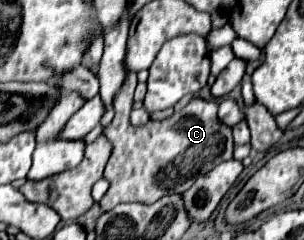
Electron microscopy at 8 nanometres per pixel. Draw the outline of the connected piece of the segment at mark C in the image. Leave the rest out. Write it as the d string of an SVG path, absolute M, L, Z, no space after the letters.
M128 72L124 86L114 100L116 116L104 128L104 136L112 144L112 154L104 170L104 178L110 182L110 188L100 200L100 208L104 212L120 202L154 202L170 192L182 192L182 188L190 188L196 178L206 174L210 168L218 166L220 162L232 160L234 154L232 128L218 120L218 100L192 98L186 108L174 112L162 122L152 120L144 126L132 126L130 112L134 104L134 88L136 74Z

